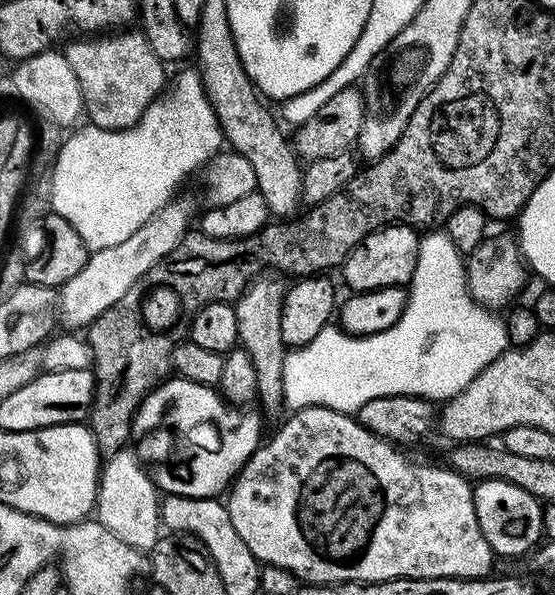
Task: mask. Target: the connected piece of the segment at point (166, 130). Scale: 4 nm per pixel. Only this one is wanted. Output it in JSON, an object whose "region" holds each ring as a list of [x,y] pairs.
{"region":[[[194,66],[184,69],[175,80],[173,77],[168,94],[151,102],[131,128],[104,130],[93,126],[85,127],[79,132],[71,131],[62,141],[62,149],[52,167],[54,177],[48,183],[48,191],[50,208],[68,218],[72,226],[76,226],[76,234],[84,238],[86,247],[91,250],[116,246],[116,242],[132,238],[132,234],[136,234],[136,230],[140,230],[140,226],[144,226],[144,222],[148,222],[152,214],[170,203],[177,193],[174,191],[177,190],[178,183],[189,172],[196,171],[201,164],[207,165],[218,156],[224,144],[218,115],[210,105],[210,99],[206,97],[202,85],[202,73]]]}

